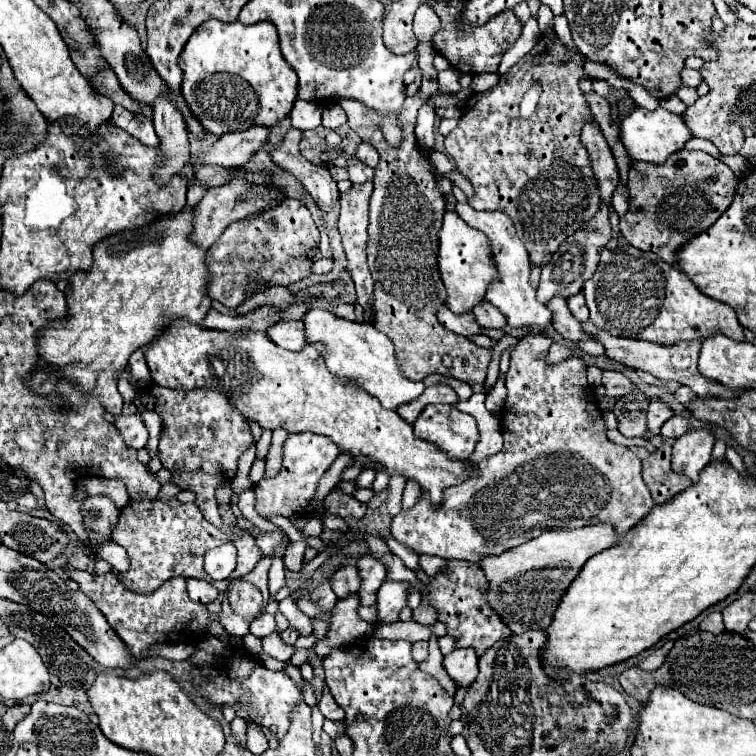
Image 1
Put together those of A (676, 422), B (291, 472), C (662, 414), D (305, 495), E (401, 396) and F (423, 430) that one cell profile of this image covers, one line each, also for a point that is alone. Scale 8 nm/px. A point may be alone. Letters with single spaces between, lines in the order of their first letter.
A
B D
C
E
F

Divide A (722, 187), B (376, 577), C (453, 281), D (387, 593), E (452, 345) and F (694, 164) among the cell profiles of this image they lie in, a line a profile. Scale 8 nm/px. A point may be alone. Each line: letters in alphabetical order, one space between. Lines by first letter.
A F
B
C
D
E

